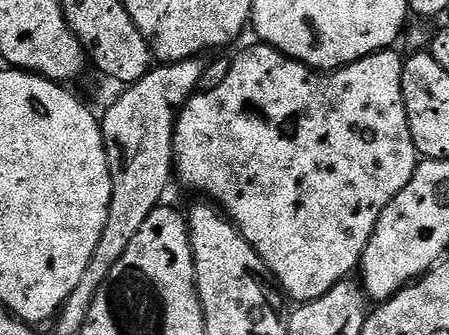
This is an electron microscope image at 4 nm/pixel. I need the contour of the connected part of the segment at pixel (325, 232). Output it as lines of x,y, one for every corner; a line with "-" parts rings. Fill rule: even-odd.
256,43
250,49
245,49
236,58
232,58
227,79
219,83
219,87
198,91
190,97
189,102
182,105
177,115
177,125
173,129
173,160
175,173
189,189
199,193
206,193
206,198
212,199
223,210
226,217
237,226
247,243
255,247
255,251
263,259
263,263
273,274
274,282
286,294
294,297
294,302
304,303
314,301
331,287
346,280
349,273
361,264
361,256
379,223
379,215
411,183
411,175
415,175
419,164
419,154
415,143
411,139
411,127
407,119
407,107
403,103
403,67
405,66
402,54
397,54
396,48
381,49
378,53
367,55
355,63
345,65
342,69
332,71
318,71
310,69
302,61
296,61
272,49
270,45

